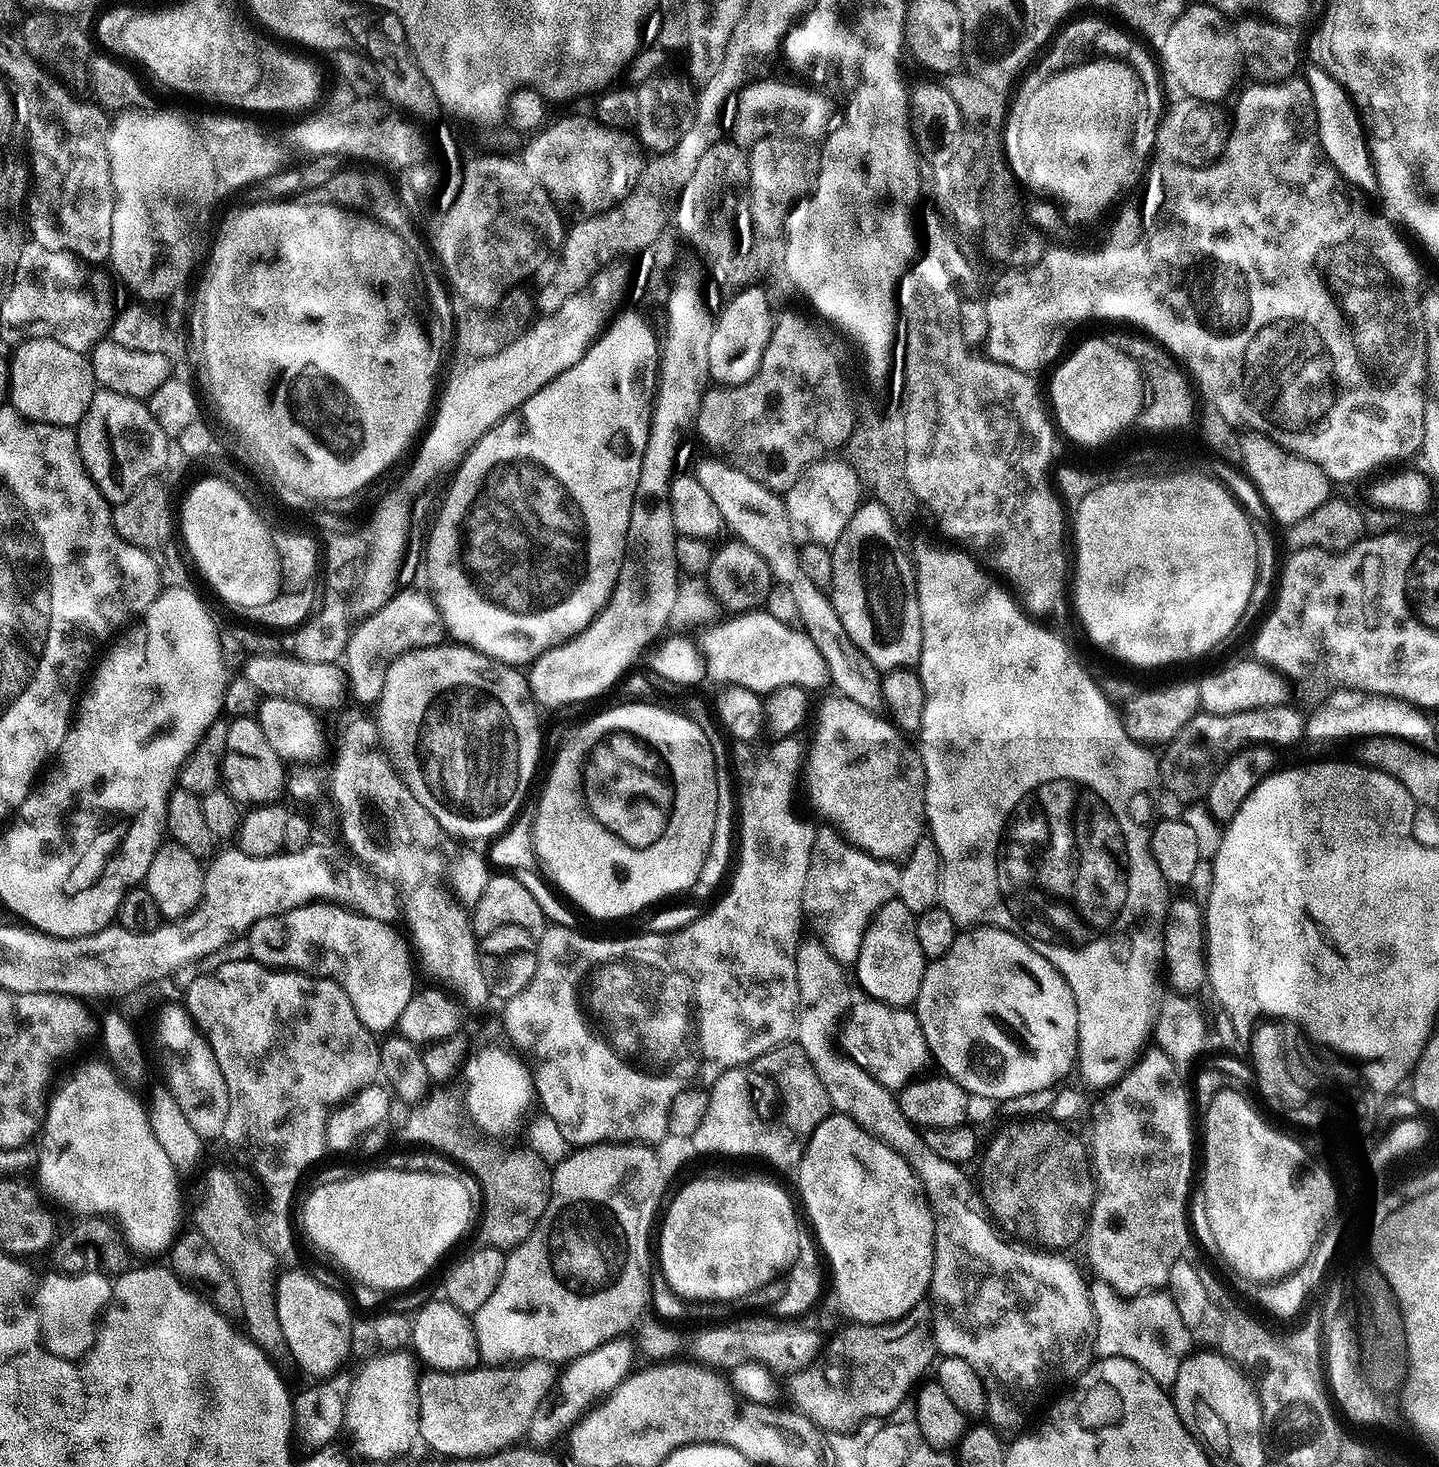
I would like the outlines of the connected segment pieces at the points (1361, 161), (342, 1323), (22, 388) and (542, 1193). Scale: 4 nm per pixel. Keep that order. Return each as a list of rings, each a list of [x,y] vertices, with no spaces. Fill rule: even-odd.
[[[1319,63],[1306,64],[1302,74],[1314,98],[1316,129],[1319,130],[1319,140],[1325,156],[1349,185],[1377,193],[1379,184],[1371,149],[1359,113],[1348,92]]]
[[[292,1268],[289,1272],[281,1271],[276,1278],[276,1304],[278,1322],[281,1323],[284,1335],[284,1347],[287,1355],[296,1359],[296,1364],[304,1372],[312,1376],[327,1378],[339,1373],[344,1364],[344,1359],[349,1359],[351,1346],[351,1326],[354,1314],[348,1309],[348,1300],[340,1292],[335,1292],[328,1284],[323,1284],[316,1276],[303,1272],[300,1268]]]
[[[50,338],[23,340],[15,345],[13,356],[8,365],[8,394],[11,407],[27,420],[37,420],[39,424],[62,424],[75,426],[86,414],[92,396],[97,392],[98,385],[92,373],[91,359],[78,350],[70,350],[70,346],[62,346],[62,342],[54,342]]]
[[[521,1146],[493,1163],[492,1171],[487,1173],[488,1185],[484,1188],[484,1217],[479,1217],[480,1236],[489,1248],[511,1250],[518,1247],[534,1230],[542,1218],[552,1196],[552,1174],[550,1166],[538,1158],[531,1148]]]

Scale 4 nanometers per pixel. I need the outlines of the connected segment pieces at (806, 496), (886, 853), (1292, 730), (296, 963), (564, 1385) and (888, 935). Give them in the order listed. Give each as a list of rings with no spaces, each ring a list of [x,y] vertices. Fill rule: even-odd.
[[[825,458],[804,472],[794,486],[783,493],[786,514],[790,518],[790,534],[796,543],[831,546],[846,530],[850,518],[862,503],[862,487],[858,474],[844,458]]]
[[[832,694],[832,697],[820,708],[820,721],[816,724],[816,738],[806,752],[806,780],[812,787],[812,804],[825,816],[827,823],[835,828],[848,841],[849,844],[861,848],[864,852],[878,860],[890,860],[893,862],[903,861],[904,857],[914,850],[914,846],[919,842],[920,837],[926,832],[926,817],[924,815],[924,764],[920,761],[919,755],[915,751],[908,752],[907,748],[901,744],[901,735],[897,729],[883,715],[875,711],[858,706],[858,702],[850,702],[844,696]]]
[[[1283,702],[1225,716],[1212,716],[1201,711],[1163,749],[1164,757],[1161,755],[1158,760],[1159,783],[1180,800],[1207,797],[1210,782],[1220,767],[1241,749],[1249,746],[1271,746],[1276,750],[1288,748],[1303,738],[1304,722],[1304,712],[1302,714],[1296,708],[1287,708]]]
[[[311,902],[303,904],[300,908],[295,908],[289,912],[284,912],[280,916],[271,916],[265,920],[260,920],[254,927],[248,929],[246,939],[248,941],[248,951],[251,959],[257,960],[259,964],[266,964],[269,968],[277,970],[295,970],[298,972],[306,972],[321,978],[327,978],[334,981],[334,983],[344,991],[348,1003],[352,1009],[358,1014],[358,1018],[362,1023],[369,1028],[374,1034],[384,1034],[389,1030],[395,1029],[400,1022],[400,1015],[406,1010],[406,1004],[410,1002],[412,996],[417,991],[418,983],[416,984],[416,976],[412,973],[412,964],[414,968],[414,952],[410,947],[409,941],[404,940],[395,932],[395,927],[392,924],[383,924],[374,918],[366,918],[359,916],[356,912],[350,912],[347,908],[341,908],[339,904],[329,904],[327,902]]]
[[[617,1338],[582,1354],[577,1360],[567,1361],[563,1369],[565,1372],[555,1377],[552,1391],[538,1406],[538,1410],[534,1410],[534,1418],[530,1418],[527,1439],[533,1445],[542,1446],[540,1444],[546,1444],[560,1434],[562,1436],[567,1433],[589,1408],[603,1400],[630,1375],[636,1356],[638,1357],[638,1348],[631,1339]]]
[[[900,900],[886,902],[868,923],[854,965],[856,980],[860,983],[861,990],[868,995],[865,997],[890,1008],[911,1009],[918,998],[918,990],[922,988],[925,967],[922,948],[918,946],[916,916],[906,910]]]

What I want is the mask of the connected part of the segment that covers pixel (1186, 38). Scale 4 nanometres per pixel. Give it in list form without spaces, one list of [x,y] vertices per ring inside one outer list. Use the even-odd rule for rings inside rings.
[[[1206,2],[1189,3],[1183,14],[1170,26],[1163,44],[1159,45],[1158,56],[1163,67],[1173,76],[1175,83],[1184,88],[1194,100],[1209,102],[1223,101],[1223,96],[1236,84],[1242,72],[1242,53],[1229,17]]]

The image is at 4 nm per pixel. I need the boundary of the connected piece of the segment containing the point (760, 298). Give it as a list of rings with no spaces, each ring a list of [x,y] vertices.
[[[760,286],[744,288],[733,295],[729,304],[715,317],[710,337],[708,373],[717,385],[741,384],[760,370],[762,354],[772,337],[774,311]]]

